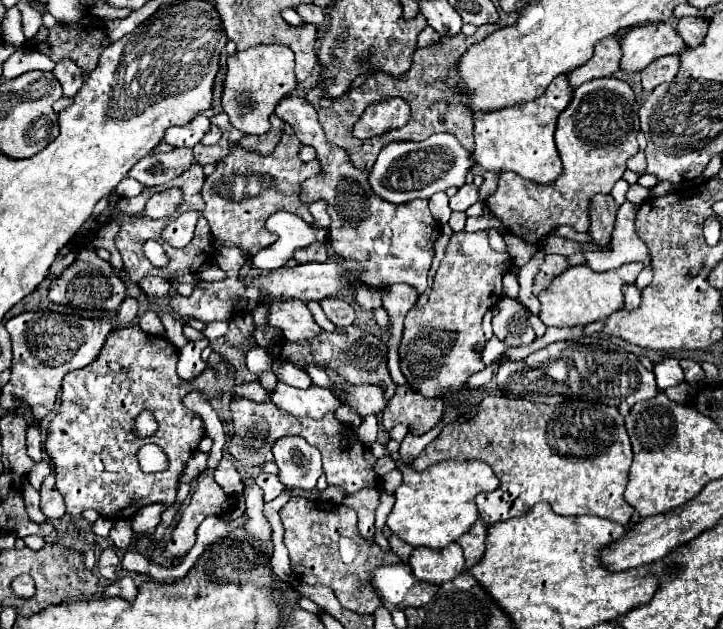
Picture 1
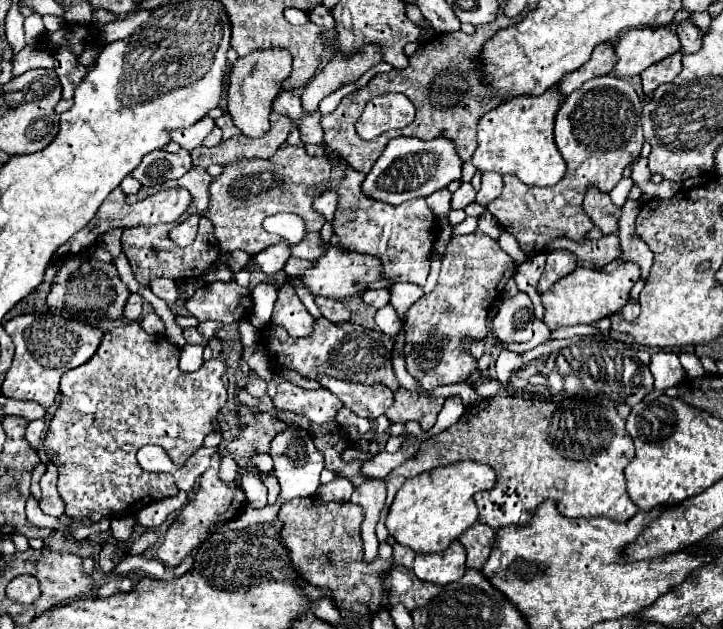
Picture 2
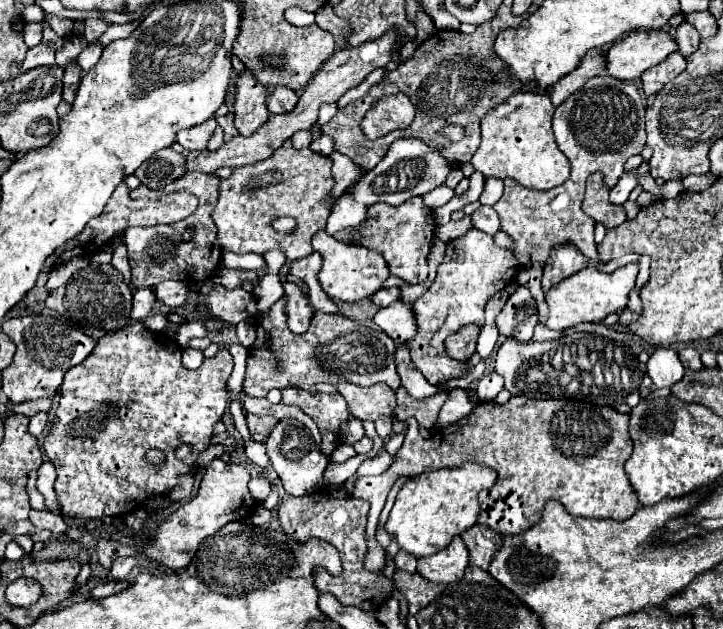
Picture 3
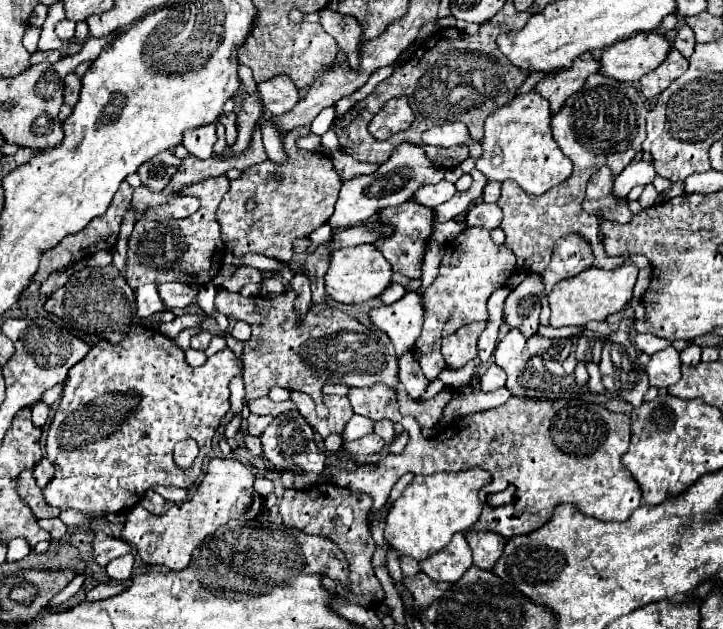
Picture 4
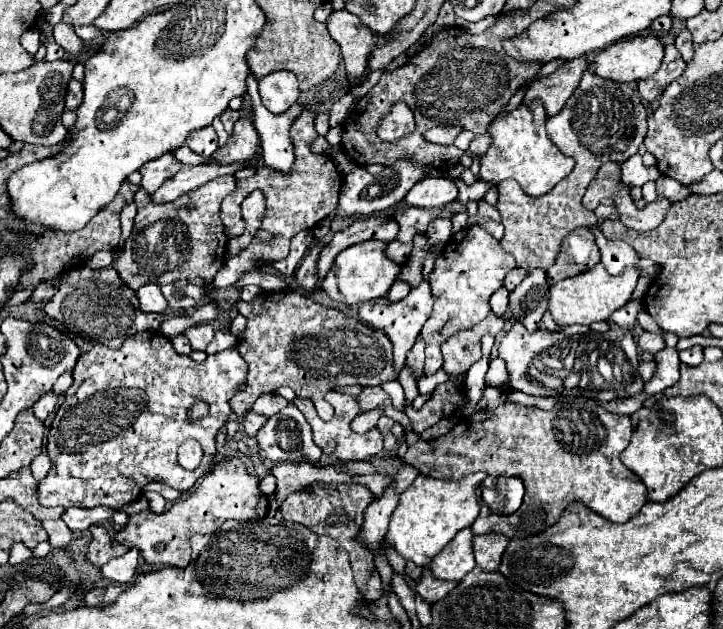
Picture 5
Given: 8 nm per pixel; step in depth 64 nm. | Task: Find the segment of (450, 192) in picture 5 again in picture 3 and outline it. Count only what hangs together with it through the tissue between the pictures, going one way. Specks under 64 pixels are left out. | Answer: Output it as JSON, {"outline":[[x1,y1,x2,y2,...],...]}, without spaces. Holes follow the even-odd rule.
{"outline":[[440,184,440,186,436,186,432,192,424,194,422,200,424,200,424,204,426,204,428,208,438,208,438,206,444,204,444,200,450,200,450,198,452,198,452,196,448,196,448,192,452,192,452,190,450,190,446,184]]}

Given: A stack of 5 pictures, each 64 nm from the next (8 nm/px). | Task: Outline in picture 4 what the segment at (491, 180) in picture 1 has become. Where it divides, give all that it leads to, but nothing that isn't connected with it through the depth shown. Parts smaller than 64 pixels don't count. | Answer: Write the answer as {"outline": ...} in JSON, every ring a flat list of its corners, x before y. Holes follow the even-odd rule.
{"outline":[[488,182,484,192,482,192,482,200,484,202,498,202,500,198,500,184,498,182]]}

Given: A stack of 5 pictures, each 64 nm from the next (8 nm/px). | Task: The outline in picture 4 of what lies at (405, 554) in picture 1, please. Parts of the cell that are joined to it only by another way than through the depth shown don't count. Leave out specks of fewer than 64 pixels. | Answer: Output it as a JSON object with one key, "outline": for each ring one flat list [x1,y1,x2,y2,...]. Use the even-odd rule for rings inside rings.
{"outline":[[406,556,400,558,400,568,402,568,402,574,404,574,404,576,416,576,416,574,420,572,418,562,412,560,412,558,406,558]]}

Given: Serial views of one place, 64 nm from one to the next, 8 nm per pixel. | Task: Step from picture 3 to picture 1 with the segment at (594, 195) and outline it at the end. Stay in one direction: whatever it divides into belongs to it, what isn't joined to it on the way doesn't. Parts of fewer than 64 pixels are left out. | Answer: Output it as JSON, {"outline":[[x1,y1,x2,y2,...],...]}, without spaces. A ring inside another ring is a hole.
{"outline":[[596,194,590,200,590,234,596,244,604,246,610,240,610,234,614,230,618,204,612,200,610,194]]}

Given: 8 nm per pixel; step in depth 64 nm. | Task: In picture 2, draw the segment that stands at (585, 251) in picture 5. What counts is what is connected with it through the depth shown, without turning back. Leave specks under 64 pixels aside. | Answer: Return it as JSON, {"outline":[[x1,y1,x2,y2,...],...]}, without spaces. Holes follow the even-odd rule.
{"outline":[[552,250,548,254,548,260,546,260,546,268,544,268,544,274,540,278,540,284,538,284,538,292,546,292,554,282,558,282,562,276,568,276,572,270,576,270,578,266,578,258,568,252,568,250]]}

